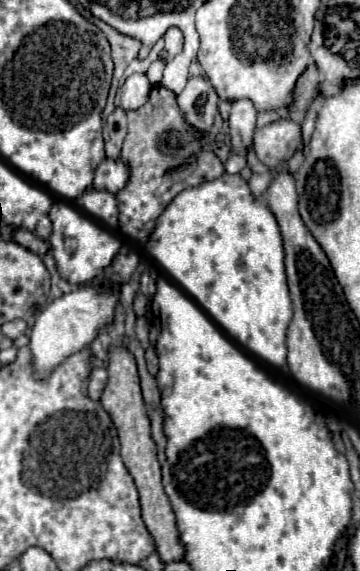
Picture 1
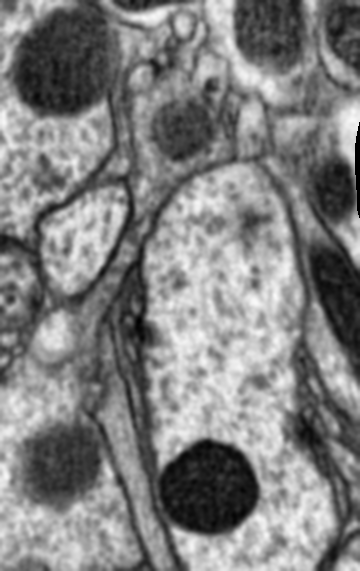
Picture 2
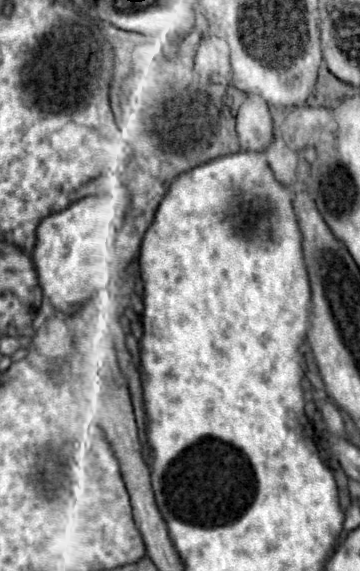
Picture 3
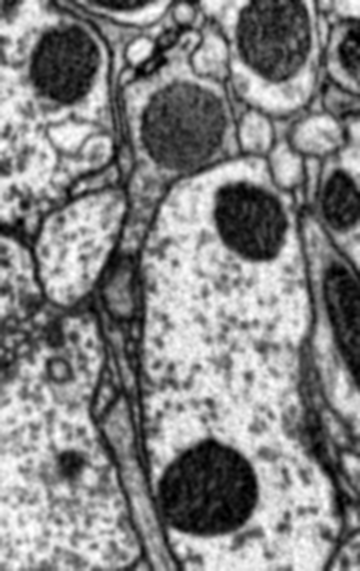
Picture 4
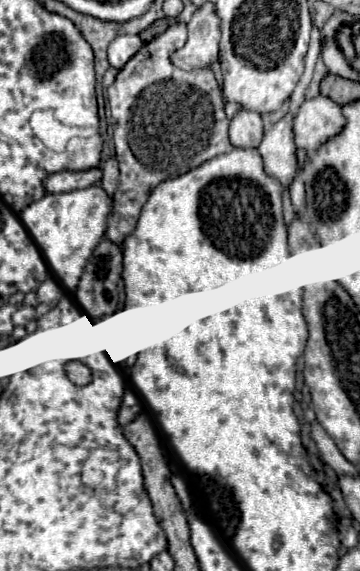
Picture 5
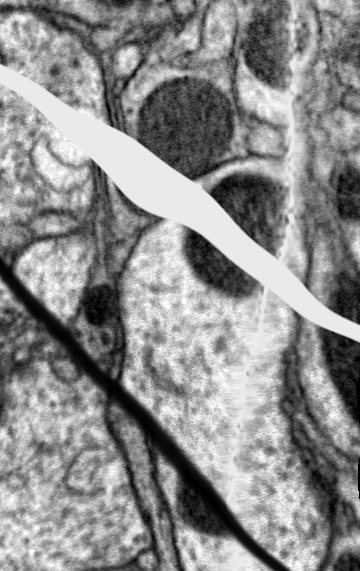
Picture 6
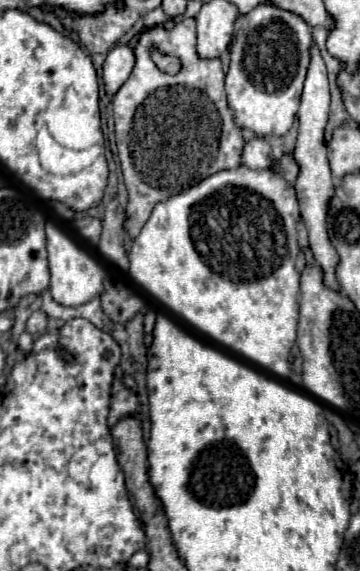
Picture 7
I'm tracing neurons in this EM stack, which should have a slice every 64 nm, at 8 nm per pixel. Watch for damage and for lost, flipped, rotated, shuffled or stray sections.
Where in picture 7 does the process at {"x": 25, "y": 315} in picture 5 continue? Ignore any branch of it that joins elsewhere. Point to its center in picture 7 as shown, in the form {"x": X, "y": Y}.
{"x": 36, "y": 324}

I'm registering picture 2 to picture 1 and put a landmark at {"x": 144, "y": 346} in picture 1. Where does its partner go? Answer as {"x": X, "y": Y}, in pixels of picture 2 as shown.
{"x": 133, "y": 361}

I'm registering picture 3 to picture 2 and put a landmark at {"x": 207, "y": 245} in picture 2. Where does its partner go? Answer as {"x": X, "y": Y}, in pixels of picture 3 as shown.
{"x": 208, "y": 240}

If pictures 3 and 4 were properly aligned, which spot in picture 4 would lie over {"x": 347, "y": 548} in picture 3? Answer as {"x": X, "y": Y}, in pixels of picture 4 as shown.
{"x": 346, "y": 553}

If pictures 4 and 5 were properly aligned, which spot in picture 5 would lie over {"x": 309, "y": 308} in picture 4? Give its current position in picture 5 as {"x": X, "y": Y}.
{"x": 301, "y": 328}

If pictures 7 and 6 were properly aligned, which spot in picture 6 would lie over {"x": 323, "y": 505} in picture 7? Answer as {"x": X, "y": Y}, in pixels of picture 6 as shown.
{"x": 303, "y": 526}

